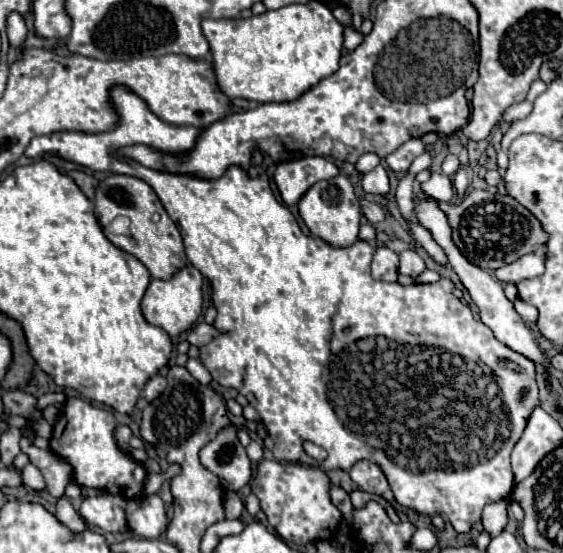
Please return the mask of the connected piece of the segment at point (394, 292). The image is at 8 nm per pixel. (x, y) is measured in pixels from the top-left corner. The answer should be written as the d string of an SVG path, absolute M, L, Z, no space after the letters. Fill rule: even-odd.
M114 87L112 89L112 103L120 115L120 123L116 129L106 131L106 133L76 133L76 131L62 131L62 133L50 133L50 135L42 135L42 137L34 137L26 149L26 157L36 159L42 153L50 153L56 157L62 157L66 161L84 165L92 171L112 171L112 173L124 173L124 175L132 175L138 177L142 181L146 181L156 195L160 197L164 209L168 211L170 219L178 225L185 247L185 254L188 261L210 281L212 285L212 303L218 309L218 317L214 321L214 327L220 331L220 335L216 339L212 339L208 345L204 345L200 349L200 359L204 361L206 369L212 373L214 381L218 381L224 387L234 387L238 389L248 401L250 405L260 413L262 423L270 435L270 439L274 441L274 459L278 461L296 461L296 463L304 463L310 467L320 467L324 471L332 471L332 469L344 469L348 471L356 461L372 461L376 465L380 465L380 469L384 471L390 489L394 493L394 499L408 509L414 509L418 513L424 515L444 515L452 527L456 529L456 533L468 533L472 529L474 523L480 521L482 509L488 503L500 501L504 497L510 495L510 489L514 485L514 475L512 475L512 467L510 467L510 451L516 445L516 441L520 439L528 415L532 413L532 409L538 405L538 387L536 387L536 365L528 359L524 359L524 355L518 355L516 351L504 347L500 341L496 341L496 337L492 335L492 331L478 319L474 319L472 311L468 305L464 305L456 295L454 289L456 285L450 279L440 279L436 283L428 283L428 285L400 285L400 283L384 283L384 281L374 281L370 277L370 261L372 261L372 253L374 249L366 243L366 241L356 241L350 247L332 247L328 243L324 243L322 239L314 239L314 237L306 237L296 221L296 217L278 201L274 201L272 189L270 189L270 181L264 173L260 173L256 179L250 179L246 171L242 171L240 167L230 167L220 179L198 179L192 175L172 175L172 173L164 173L164 171L154 171L148 167L142 167L140 163L132 163L130 159L120 157L116 151L120 147L126 145L150 145L150 147L158 147L160 151L188 151L194 147L196 137L202 129L194 129L194 127L176 127L170 123L164 123L162 119L158 119L148 107L146 103L134 95L132 91L128 91L126 87ZM502 359L512 361L514 365L520 367L520 371L512 371L502 367ZM324 363L328 363L328 373L324 375L322 381L322 369ZM304 441L312 441L320 447L326 449L328 457L324 461L314 461L312 457L308 457L302 449Z

